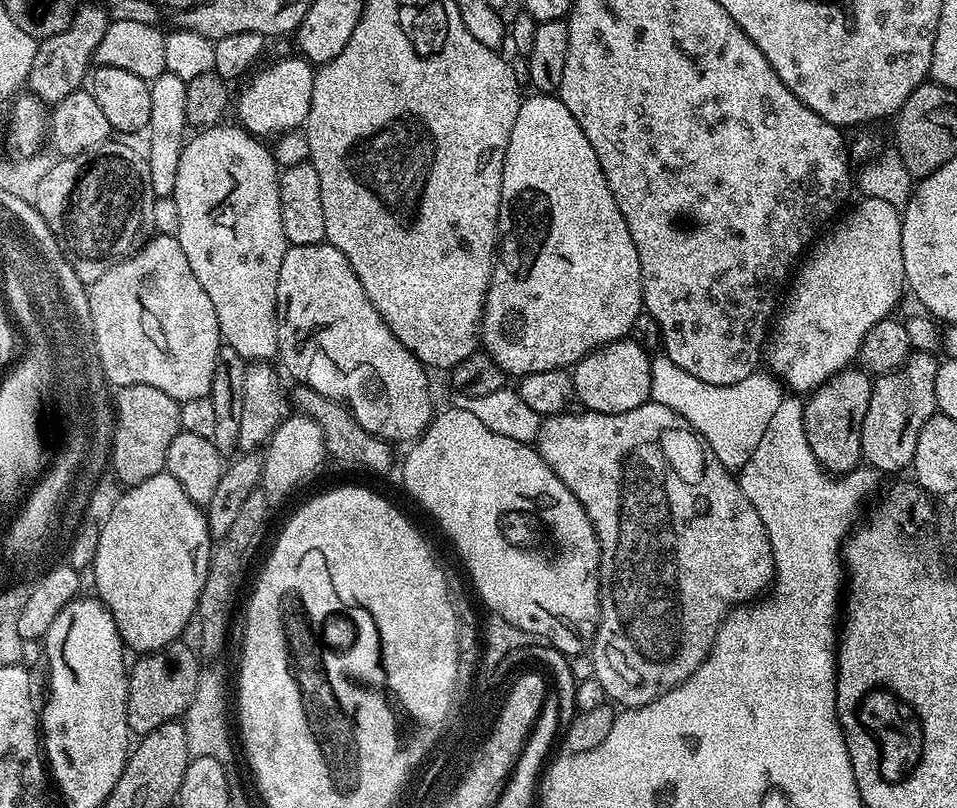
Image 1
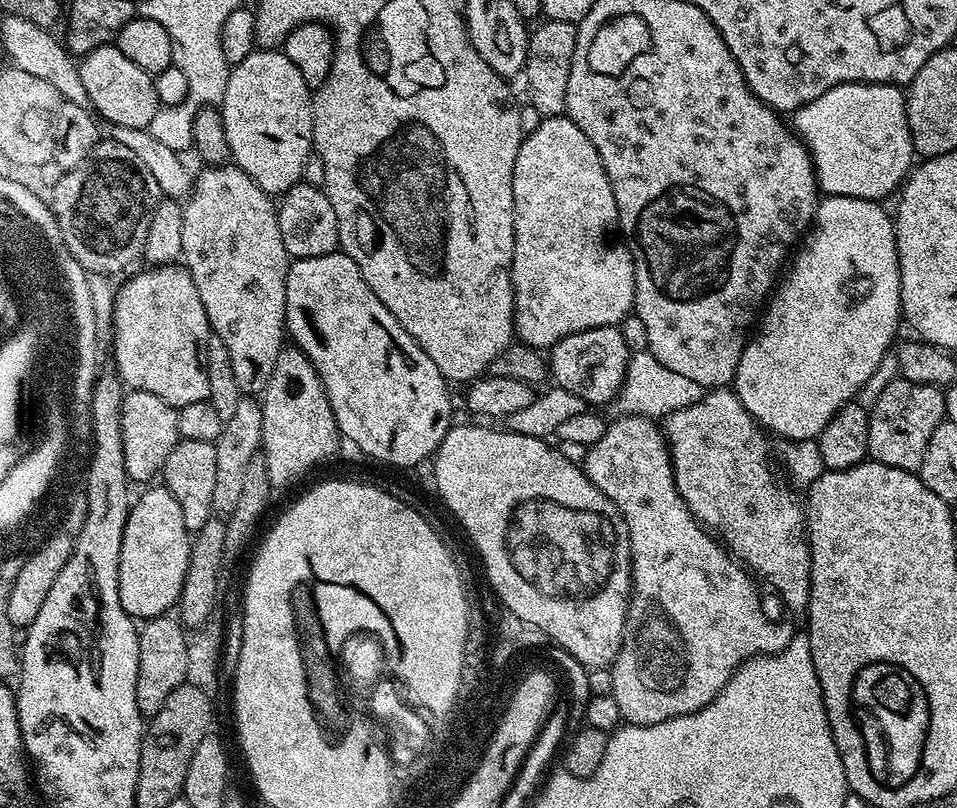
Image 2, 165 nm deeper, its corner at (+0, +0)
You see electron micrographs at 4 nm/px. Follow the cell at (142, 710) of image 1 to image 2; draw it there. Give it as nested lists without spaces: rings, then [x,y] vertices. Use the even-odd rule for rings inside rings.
[[[165,614],[155,616],[153,620],[143,621],[139,625],[138,646],[140,647],[140,657],[138,658],[138,682],[136,683],[136,701],[138,702],[138,710],[141,716],[151,718],[158,710],[162,710],[162,702],[166,702],[166,698],[170,698],[170,694],[174,694],[174,690],[178,690],[178,686],[182,686],[187,681],[187,652],[189,637],[185,634],[185,625],[181,623],[175,615]]]

